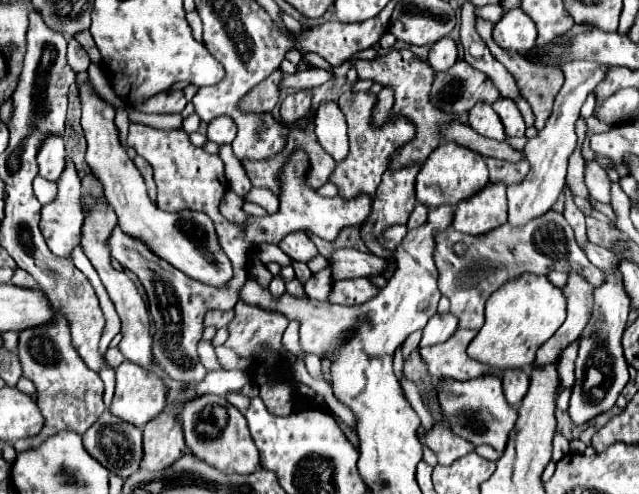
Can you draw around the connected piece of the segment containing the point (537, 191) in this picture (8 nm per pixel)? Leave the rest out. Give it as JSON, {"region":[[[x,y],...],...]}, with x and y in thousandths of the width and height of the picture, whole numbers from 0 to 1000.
{"region":[[[894,123],[884,128],[881,136],[884,148],[884,168],[878,184],[869,196],[865,229],[856,245],[856,253],[840,269],[840,277],[828,281],[822,294],[822,318],[831,330],[828,354],[818,362],[818,370],[803,374],[793,383],[793,407],[797,407],[797,455],[800,460],[818,460],[831,443],[847,439],[856,431],[872,399],[878,395],[878,383],[884,374],[884,350],[887,350],[887,322],[900,302],[903,273],[900,273],[900,245],[906,237],[906,221],[915,209],[915,196],[931,180],[931,172],[944,160],[944,148],[950,132],[925,128],[925,123]]]}

